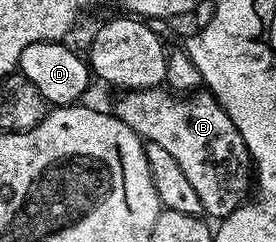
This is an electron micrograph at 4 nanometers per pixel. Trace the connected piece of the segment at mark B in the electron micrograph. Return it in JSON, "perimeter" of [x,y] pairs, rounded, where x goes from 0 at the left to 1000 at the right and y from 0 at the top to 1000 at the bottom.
{"perimeter":[[[583,355],[464,376],[431,397],[428,492],[533,595],[580,599],[638,649],[764,909],[822,905],[891,835],[913,789],[913,661],[884,599],[884,566],[870,566],[855,517],[841,517],[841,483],[826,483],[772,393],[721,368],[663,401]]]}

